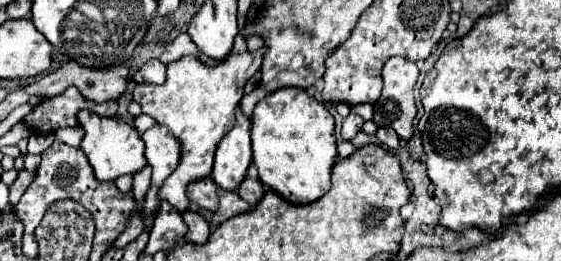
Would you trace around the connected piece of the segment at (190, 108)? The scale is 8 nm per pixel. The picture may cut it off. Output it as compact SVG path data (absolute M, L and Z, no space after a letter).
M264 49L256 53L242 53L242 55L228 55L220 61L218 67L208 69L200 59L188 55L180 61L168 65L168 79L164 85L136 85L134 87L134 101L142 107L142 113L156 119L156 123L166 125L176 141L182 145L180 163L168 175L168 179L158 187L158 203L168 201L176 211L184 213L190 207L186 187L194 181L206 179L212 173L214 151L220 139L236 125L236 105L244 95L246 81L260 69Z

